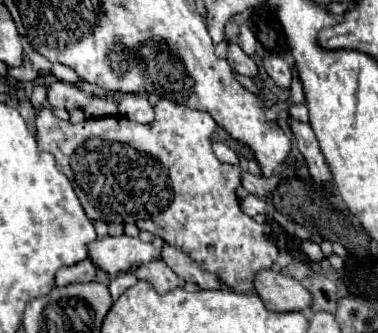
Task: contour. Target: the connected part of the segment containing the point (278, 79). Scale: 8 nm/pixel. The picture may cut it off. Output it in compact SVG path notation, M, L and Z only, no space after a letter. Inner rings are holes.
M265 51L263 53L263 67L267 71L267 75L279 85L279 87L289 87L291 85L291 69L289 69L289 63L285 59L281 59L277 53L269 53Z

